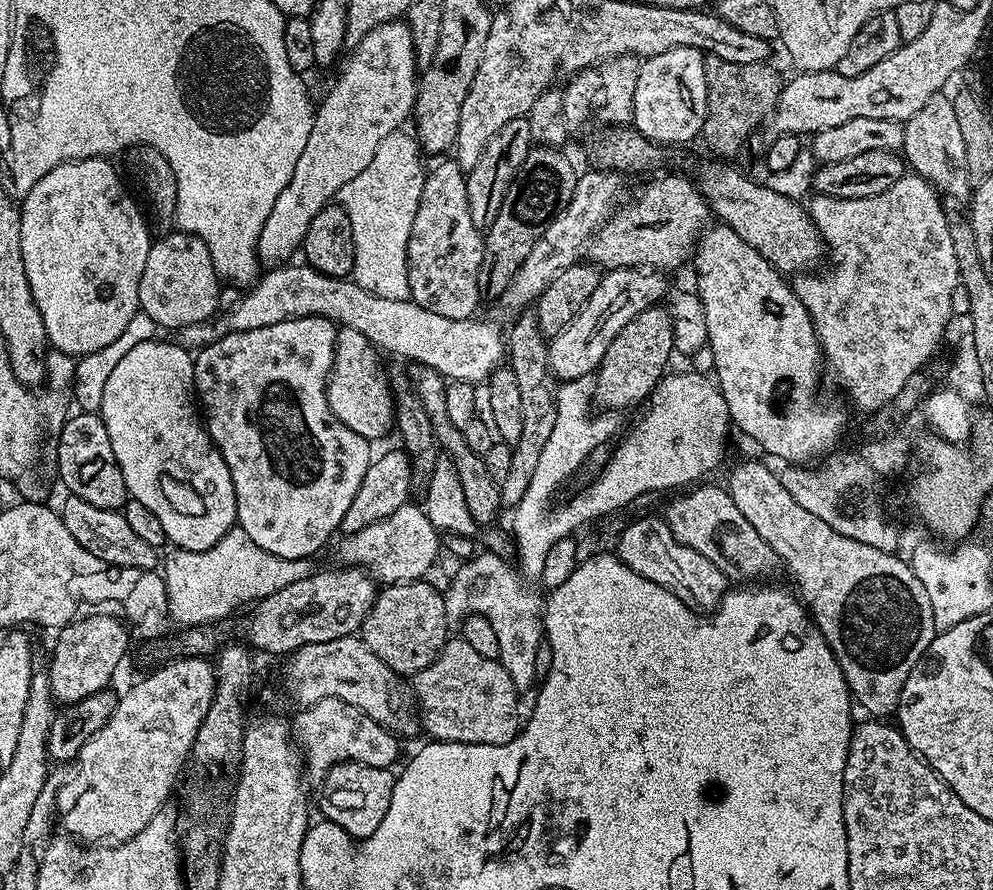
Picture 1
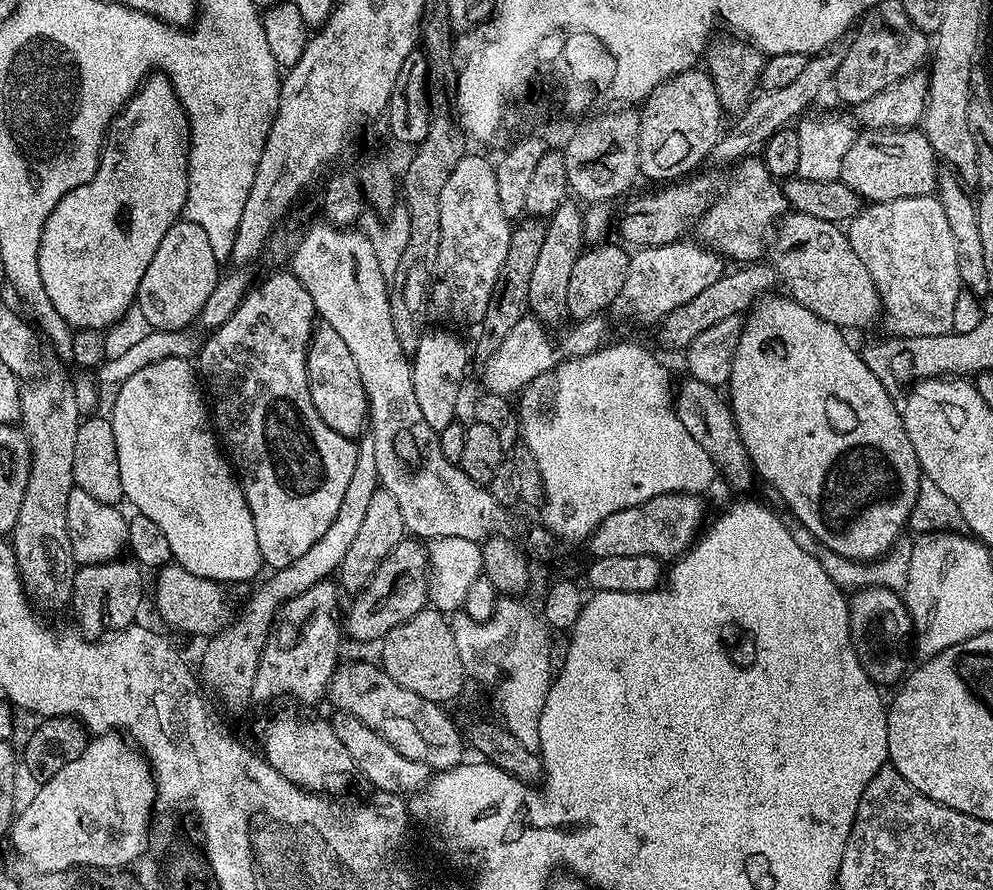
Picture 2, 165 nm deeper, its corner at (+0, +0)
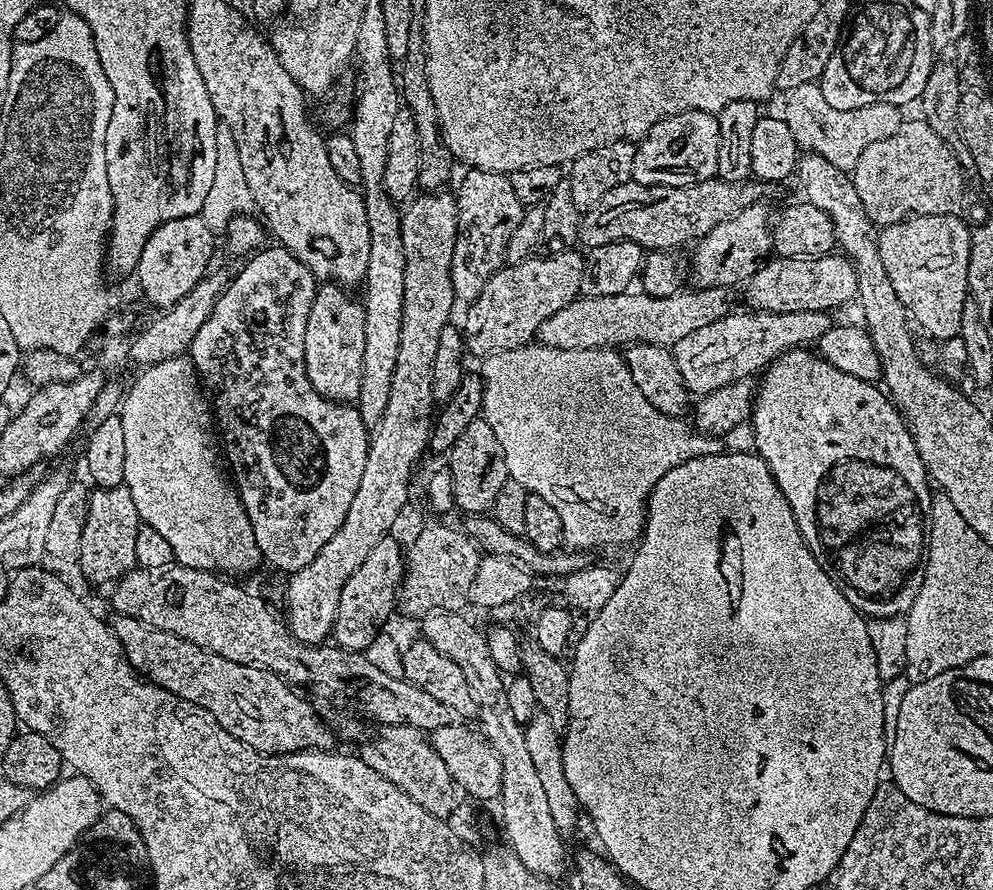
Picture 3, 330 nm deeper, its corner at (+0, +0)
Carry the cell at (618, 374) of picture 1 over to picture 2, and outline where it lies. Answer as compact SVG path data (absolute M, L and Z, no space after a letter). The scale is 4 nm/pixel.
M748 262L737 268L740 268L737 272L725 271L723 276L710 282L710 286L706 286L706 290L701 290L694 298L690 298L690 302L682 302L680 306L670 310L667 316L663 317L662 323L659 325L659 327L661 326L660 340L666 347L687 349L688 343L698 334L702 334L702 330L723 320L732 320L735 312L747 313L761 294L775 289L772 287L778 284L776 269L767 263Z

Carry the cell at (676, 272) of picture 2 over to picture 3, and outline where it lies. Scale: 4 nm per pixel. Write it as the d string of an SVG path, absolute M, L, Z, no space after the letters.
M767 203L749 206L726 222L719 222L704 237L697 240L692 252L690 280L697 288L726 288L743 285L769 259L772 247L774 216L768 213Z

